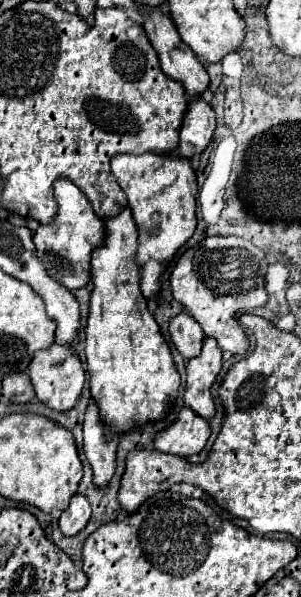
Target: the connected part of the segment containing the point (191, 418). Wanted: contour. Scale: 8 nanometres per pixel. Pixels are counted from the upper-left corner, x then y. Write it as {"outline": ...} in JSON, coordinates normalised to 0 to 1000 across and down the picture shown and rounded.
{"outline":[[[608,682],[595,688],[588,702],[515,729],[508,745],[522,755],[621,765],[621,762],[661,759],[681,749],[694,725],[701,725],[694,709],[674,698],[661,698],[654,692],[641,692],[628,682]]]}

